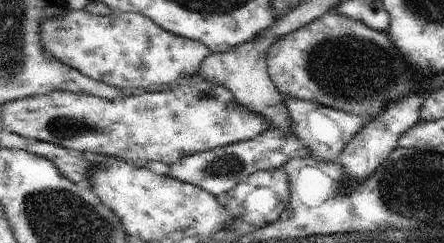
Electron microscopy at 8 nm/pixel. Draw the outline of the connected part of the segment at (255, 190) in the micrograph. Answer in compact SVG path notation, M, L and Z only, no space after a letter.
M280 169L270 171L262 170L254 172L249 178L241 181L234 189L231 189L226 196L226 209L236 219L254 225L254 227L266 227L274 223L282 212L289 206L291 191L288 176Z

